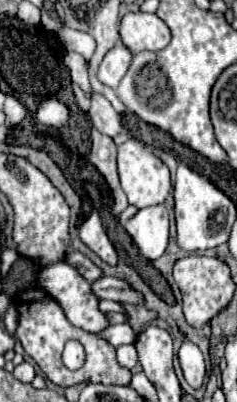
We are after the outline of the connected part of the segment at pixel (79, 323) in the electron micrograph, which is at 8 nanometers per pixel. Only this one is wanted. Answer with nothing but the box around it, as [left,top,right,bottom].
[37,263,109,333]

